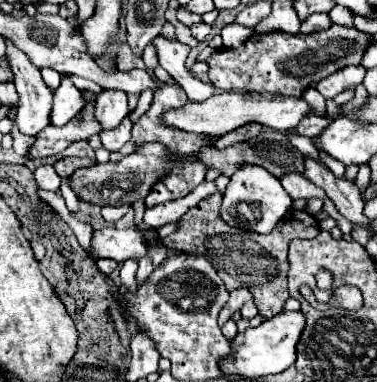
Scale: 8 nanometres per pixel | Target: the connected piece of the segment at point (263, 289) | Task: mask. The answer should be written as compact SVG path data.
M214 193L204 197L196 207L184 213L178 221L176 233L170 237L164 237L164 243L168 249L180 251L180 253L196 253L204 255L218 271L218 275L224 281L226 291L234 291L238 287L248 287L254 295L254 303L264 319L270 319L278 315L286 303L286 245L290 245L292 239L304 237L314 239L320 229L318 221L306 213L290 209L280 221L274 231L268 235L258 233L246 233L246 231L234 231L234 227L226 227L222 219L218 219L218 207L222 203L222 195Z

